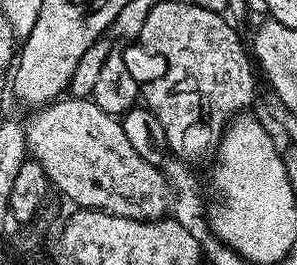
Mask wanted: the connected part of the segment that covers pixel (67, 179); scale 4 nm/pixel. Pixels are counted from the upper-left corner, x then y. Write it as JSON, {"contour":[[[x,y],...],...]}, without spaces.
{"contour":[[[71,96],[51,101],[31,113],[24,121],[29,156],[44,167],[51,186],[75,201],[75,206],[138,220],[167,216],[172,192],[165,172],[148,159],[140,159],[115,114],[104,111],[93,99]]]}

